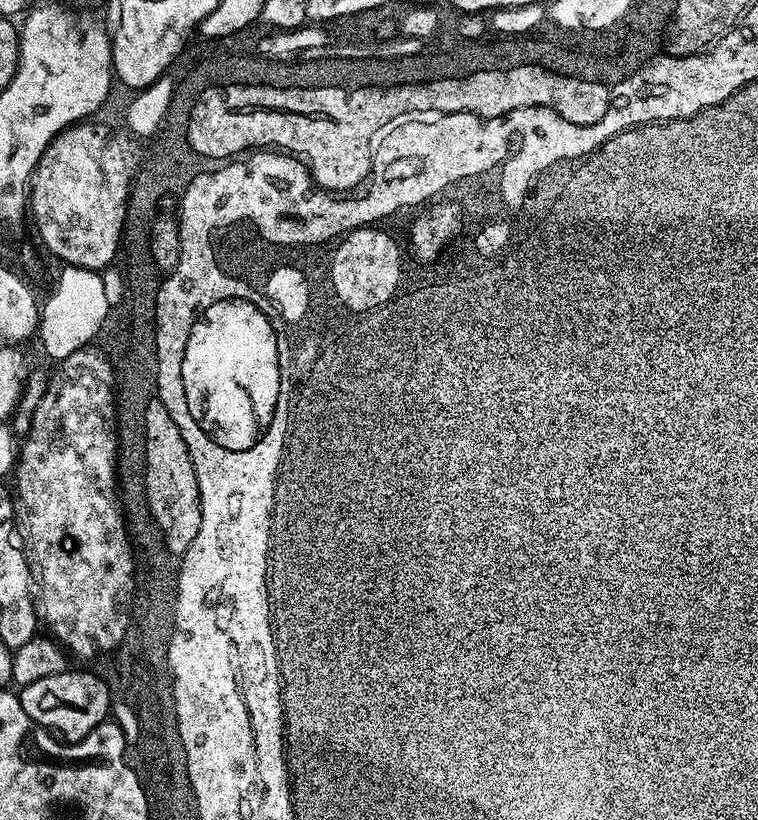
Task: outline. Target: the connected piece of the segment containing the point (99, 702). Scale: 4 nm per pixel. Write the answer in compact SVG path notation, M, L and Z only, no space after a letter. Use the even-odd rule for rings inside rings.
M68 668L65 672L46 676L21 687L19 691L22 708L32 721L55 733L65 743L76 743L90 730L103 723L110 714L110 691L106 681L93 671L78 672Z

